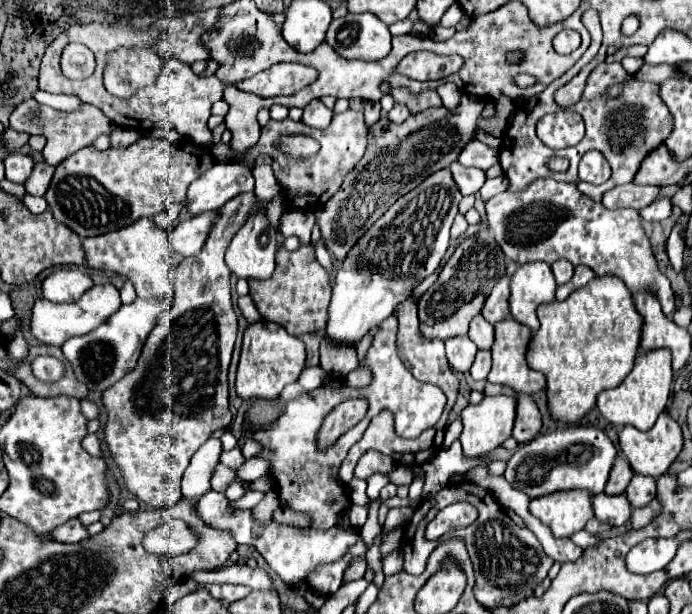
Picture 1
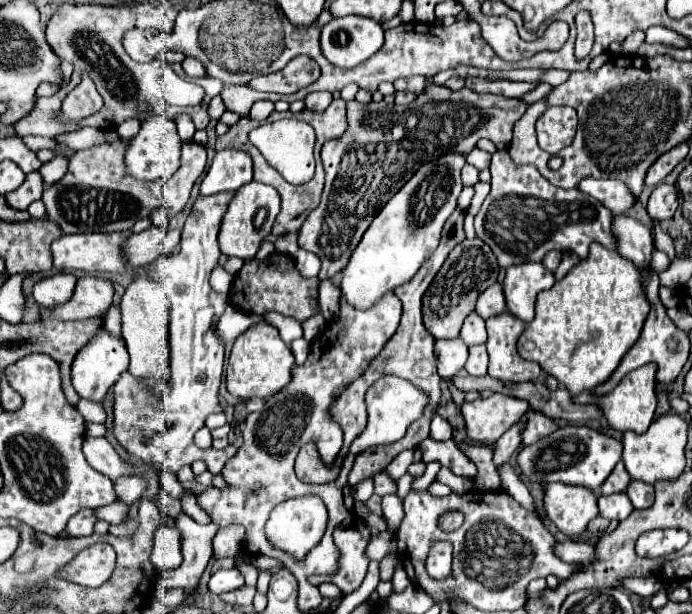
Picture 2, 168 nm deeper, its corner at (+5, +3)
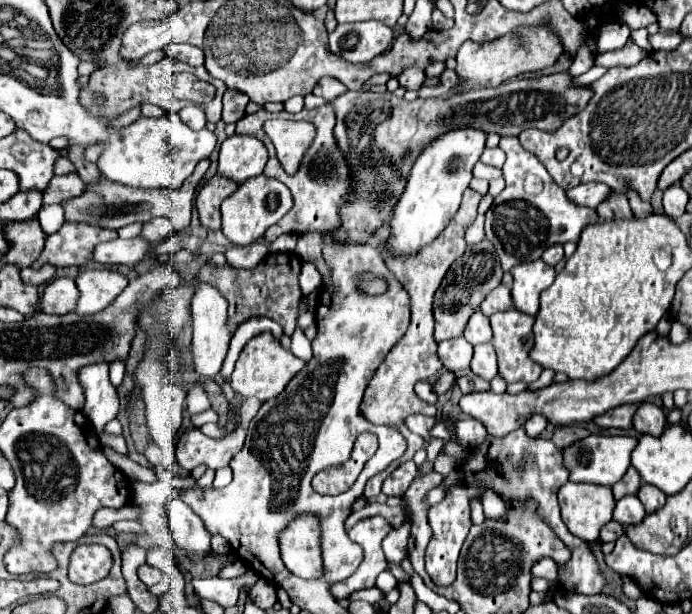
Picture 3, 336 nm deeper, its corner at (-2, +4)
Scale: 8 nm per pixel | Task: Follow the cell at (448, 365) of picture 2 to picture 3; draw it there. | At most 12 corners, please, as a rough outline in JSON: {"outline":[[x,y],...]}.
{"outline":[[463,338],[439,342],[439,360],[451,372],[463,372],[473,346]]}

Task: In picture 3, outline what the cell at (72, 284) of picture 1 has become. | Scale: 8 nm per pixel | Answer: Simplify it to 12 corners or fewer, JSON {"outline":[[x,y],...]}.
{"outline":[[73,278],[51,280],[41,296],[45,314],[75,310],[79,290]]}

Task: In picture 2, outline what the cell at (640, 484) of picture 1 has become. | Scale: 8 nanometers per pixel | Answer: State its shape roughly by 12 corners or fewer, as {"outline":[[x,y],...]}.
{"outline":[[630,481],[626,493],[636,509],[648,509],[654,487]]}

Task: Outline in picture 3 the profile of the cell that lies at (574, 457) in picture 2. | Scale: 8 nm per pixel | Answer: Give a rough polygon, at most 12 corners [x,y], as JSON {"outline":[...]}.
{"outline":[[591,434],[561,450],[571,482],[613,486],[637,438]]}

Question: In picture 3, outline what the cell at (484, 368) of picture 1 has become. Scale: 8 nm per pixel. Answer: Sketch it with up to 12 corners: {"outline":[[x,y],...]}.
{"outline":[[477,344],[471,370],[483,380],[497,376],[493,344]]}

